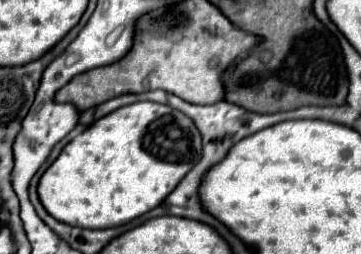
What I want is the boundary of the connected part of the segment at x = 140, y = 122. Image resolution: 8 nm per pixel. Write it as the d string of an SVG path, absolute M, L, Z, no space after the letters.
M151 101L125 105L103 119L93 121L81 135L63 147L57 161L43 173L39 181L39 199L57 221L73 227L101 229L125 225L165 201L165 197L201 159L201 147L201 133L197 131L193 119L189 119L185 113Z

